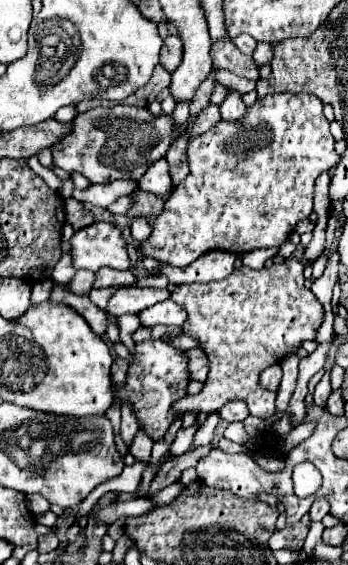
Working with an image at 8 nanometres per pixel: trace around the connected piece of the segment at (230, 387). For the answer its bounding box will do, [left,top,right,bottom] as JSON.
[171,257,323,419]

